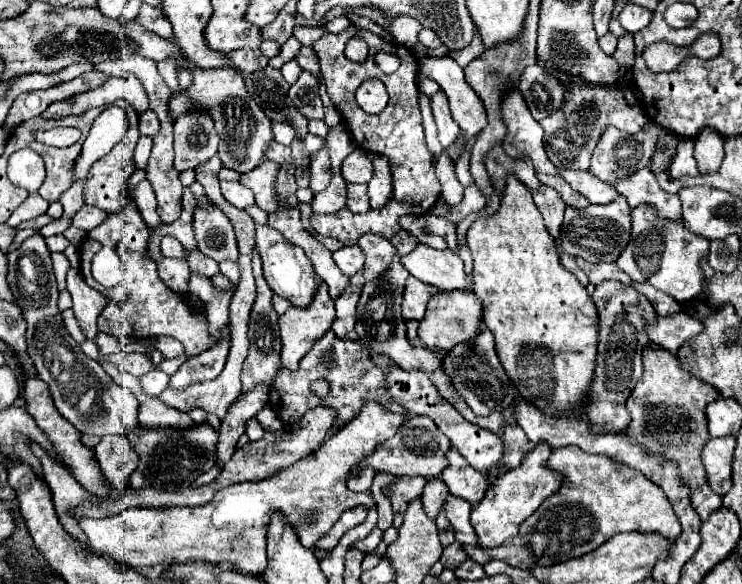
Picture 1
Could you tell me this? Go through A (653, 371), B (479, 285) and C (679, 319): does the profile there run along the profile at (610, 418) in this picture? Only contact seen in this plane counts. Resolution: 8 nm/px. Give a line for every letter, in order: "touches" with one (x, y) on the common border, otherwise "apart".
A: touches (635, 385)
B: touches (596, 346)
C: touches (647, 331)

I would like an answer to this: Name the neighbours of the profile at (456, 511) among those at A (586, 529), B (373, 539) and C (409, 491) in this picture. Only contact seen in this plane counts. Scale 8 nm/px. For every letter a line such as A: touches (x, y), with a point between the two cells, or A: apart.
A: touches (470, 544)
B: apart
C: apart

